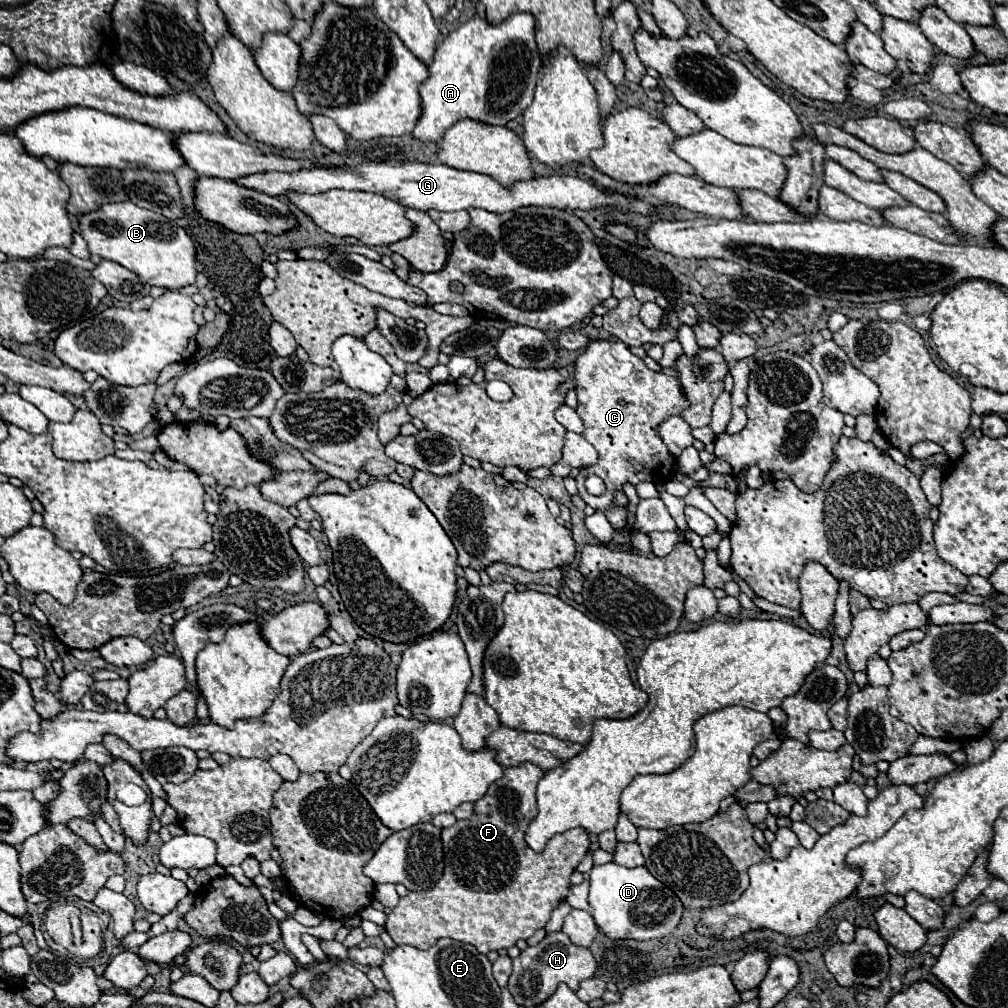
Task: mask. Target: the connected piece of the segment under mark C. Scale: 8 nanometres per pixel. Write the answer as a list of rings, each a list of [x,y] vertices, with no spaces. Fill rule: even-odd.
[[[594,340],[574,362],[574,380],[576,380],[576,394],[578,394],[578,416],[584,422],[584,438],[596,448],[598,452],[598,462],[592,466],[586,466],[580,470],[576,482],[578,482],[578,494],[580,498],[592,506],[594,510],[600,510],[606,514],[608,522],[612,524],[614,530],[622,530],[628,526],[626,522],[626,506],[616,506],[614,504],[614,492],[622,490],[622,486],[628,482],[632,486],[640,484],[640,482],[668,482],[674,474],[676,468],[676,458],[670,454],[670,450],[666,448],[666,444],[662,442],[662,438],[658,436],[658,426],[674,416],[674,414],[682,414],[690,402],[686,398],[686,394],[682,392],[682,386],[678,382],[678,378],[666,376],[662,372],[654,372],[650,370],[642,358],[634,356],[628,346],[620,340]],[[584,474],[598,474],[604,482],[608,492],[602,494],[600,498],[586,498],[586,488],[584,488]]]

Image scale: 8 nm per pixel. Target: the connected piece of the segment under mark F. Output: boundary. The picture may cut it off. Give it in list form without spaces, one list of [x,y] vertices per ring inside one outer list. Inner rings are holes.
[[[534,764],[506,768],[504,776],[496,780],[484,798],[476,802],[474,816],[470,820],[458,820],[452,828],[442,830],[446,862],[442,878],[426,892],[408,892],[388,914],[384,928],[396,944],[410,944],[414,948],[426,950],[440,938],[452,938],[472,944],[480,954],[488,954],[490,950],[510,948],[520,938],[528,940],[536,930],[546,926],[550,912],[566,898],[570,888],[570,874],[588,852],[590,840],[582,828],[576,828],[560,836],[552,836],[542,852],[532,852],[532,848],[524,844],[524,828],[536,814],[536,784],[542,776],[544,772]]]

